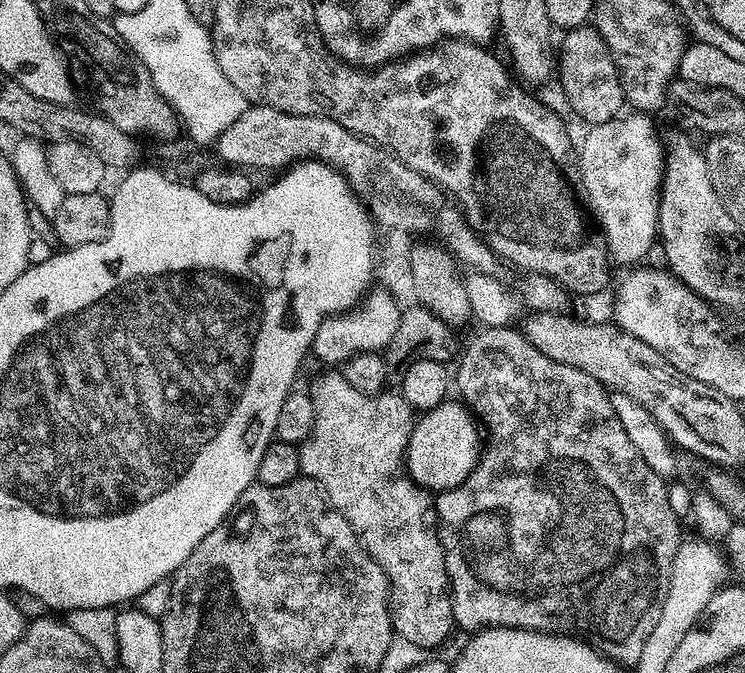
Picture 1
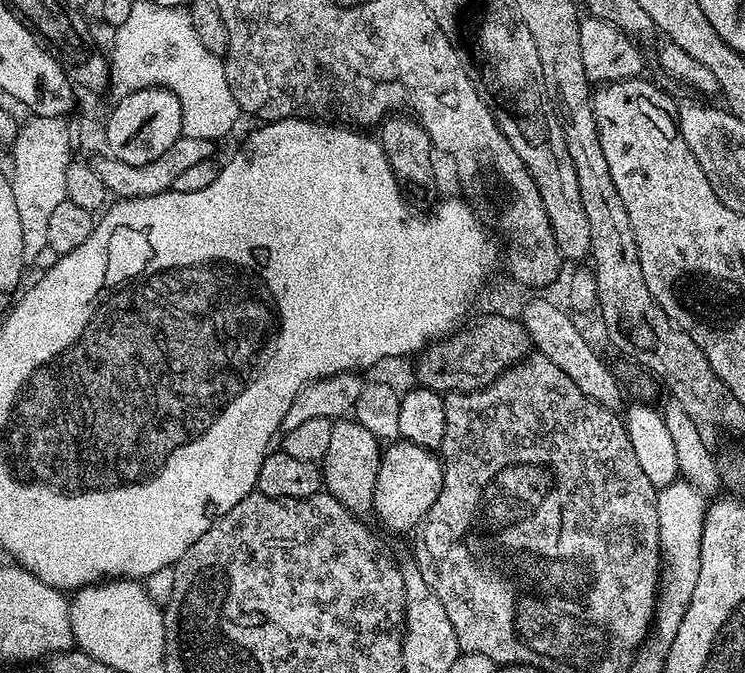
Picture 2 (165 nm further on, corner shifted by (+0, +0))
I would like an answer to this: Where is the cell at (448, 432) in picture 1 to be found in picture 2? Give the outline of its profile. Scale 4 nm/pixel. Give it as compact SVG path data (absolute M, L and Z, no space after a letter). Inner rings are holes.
M397 439L389 443L383 449L380 457L380 469L378 478L374 486L374 498L372 499L372 509L375 516L377 515L381 522L386 524L390 529L398 532L408 532L417 527L424 515L434 506L438 494L442 490L442 478L444 477L444 466L441 457L435 451L420 446L414 446L414 442L409 440Z

